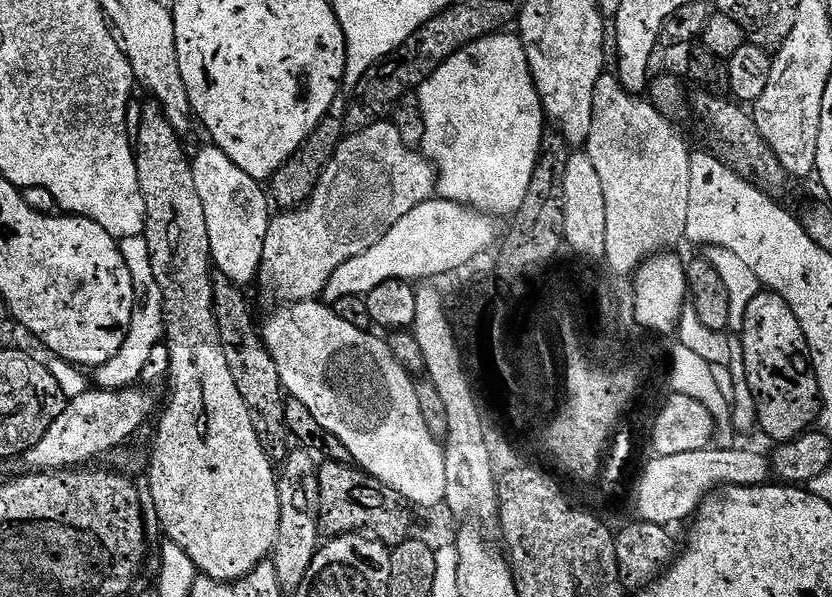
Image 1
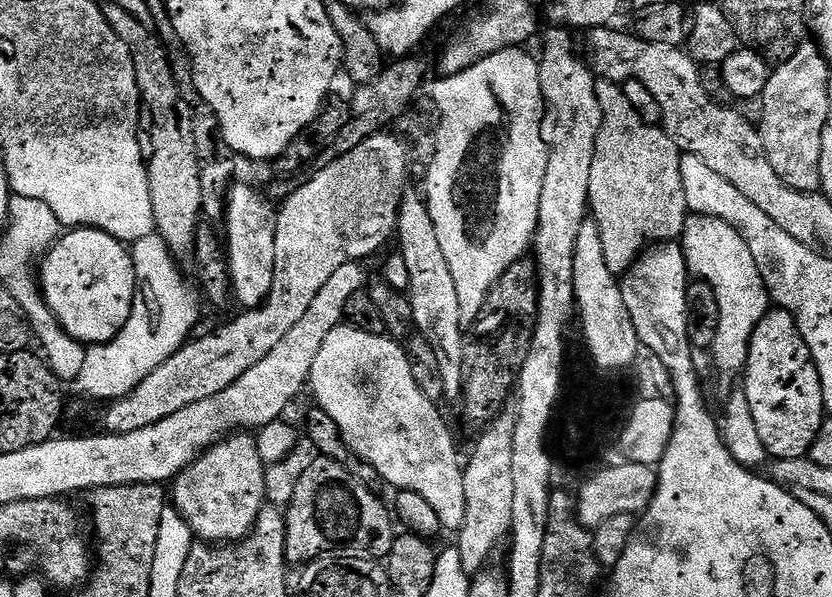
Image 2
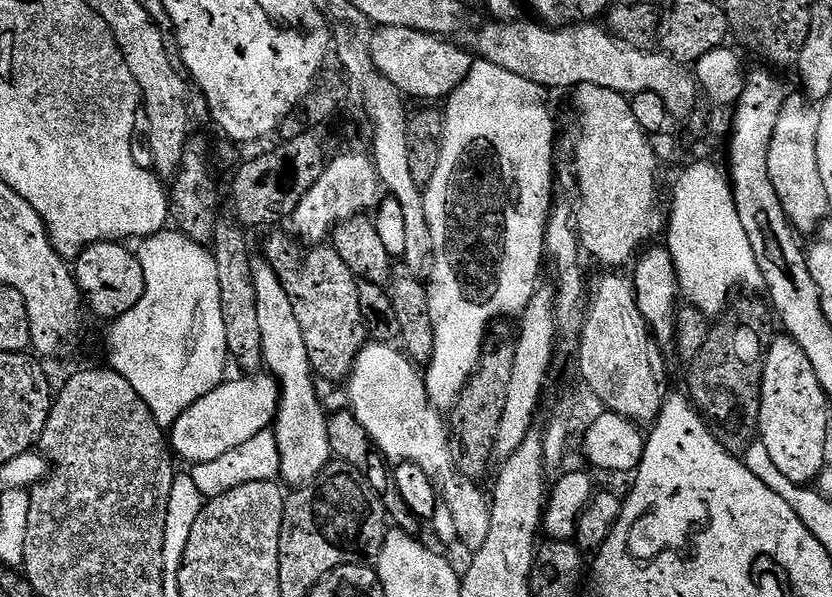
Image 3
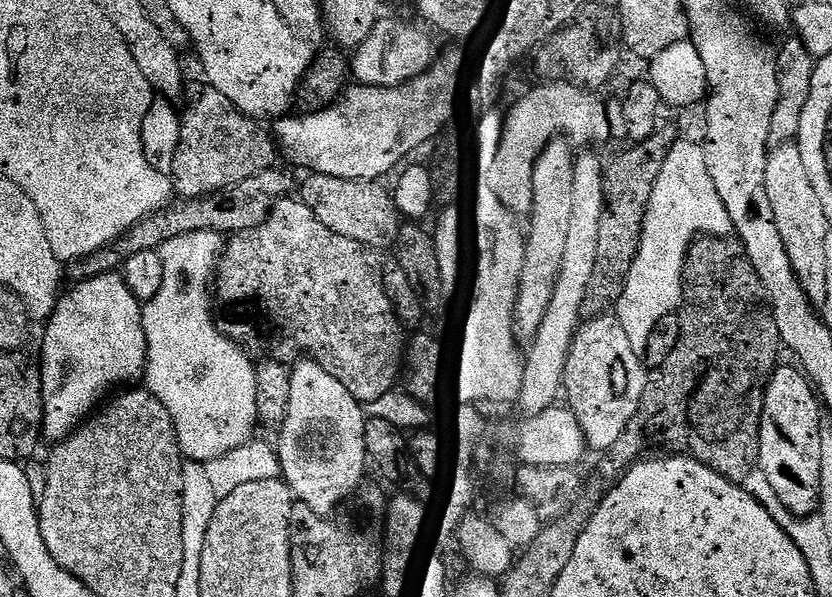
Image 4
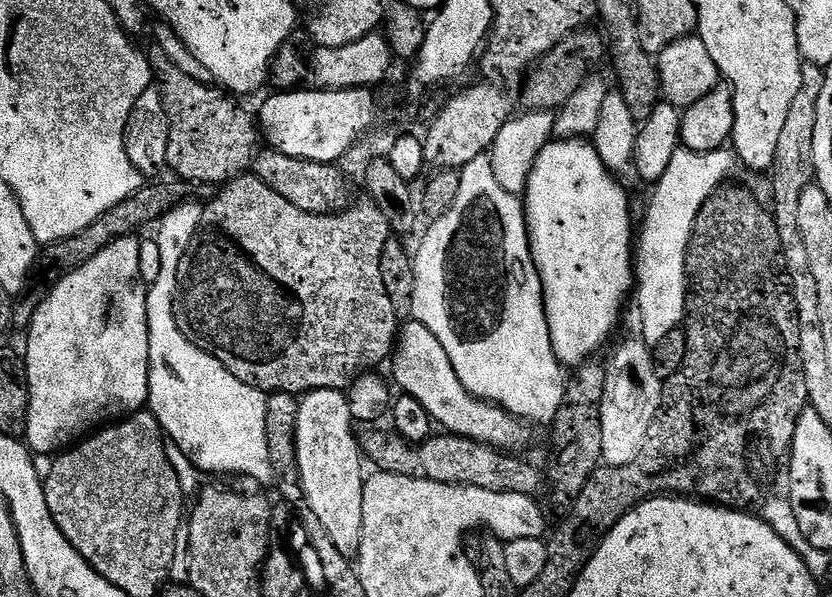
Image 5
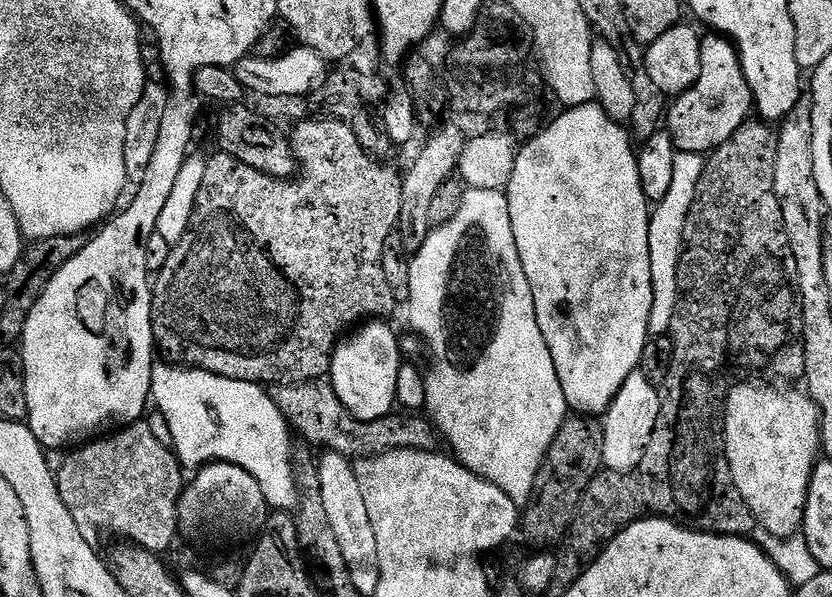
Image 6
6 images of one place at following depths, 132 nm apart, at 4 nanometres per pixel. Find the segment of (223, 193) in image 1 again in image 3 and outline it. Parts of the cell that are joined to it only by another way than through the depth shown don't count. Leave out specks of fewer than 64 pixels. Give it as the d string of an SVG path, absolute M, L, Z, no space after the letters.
M264 258L253 259L252 268L253 284L257 290L262 364L280 386L280 406L274 421L277 453L280 456L278 476L285 485L299 486L315 478L333 459L328 437L328 416L316 393L317 381L314 379L312 361L308 358L308 347L304 345L302 326L298 326L298 318L294 318L294 308L279 276Z

